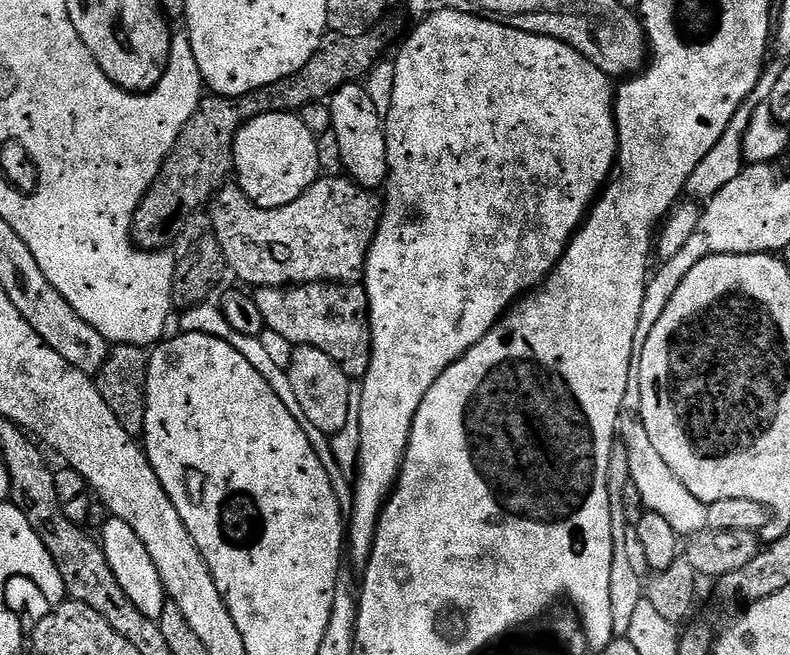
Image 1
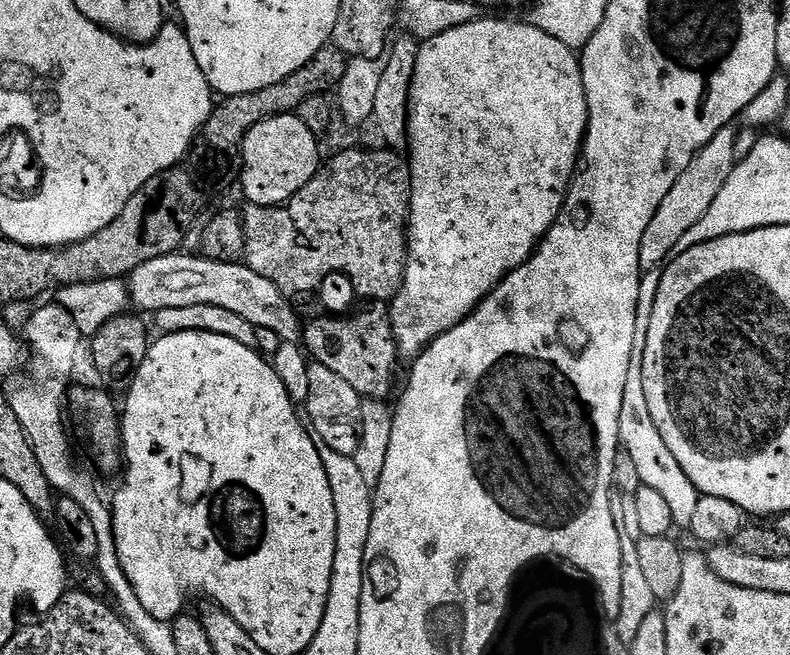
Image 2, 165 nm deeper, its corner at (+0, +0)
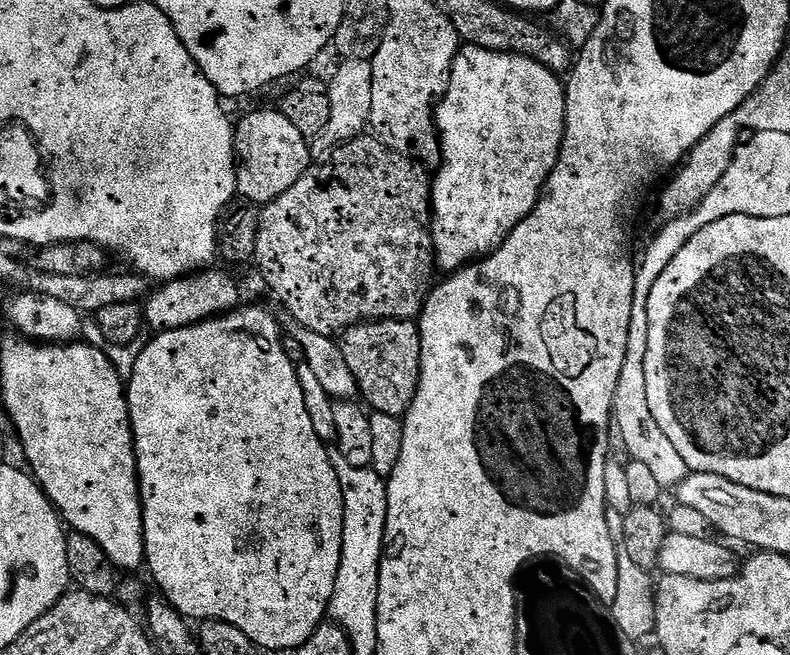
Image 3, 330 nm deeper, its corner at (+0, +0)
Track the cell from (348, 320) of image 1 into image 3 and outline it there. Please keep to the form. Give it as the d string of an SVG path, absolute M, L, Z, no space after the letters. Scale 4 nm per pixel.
M370 320L347 328L339 345L350 365L350 374L354 374L359 395L364 395L363 403L372 412L403 418L414 402L420 381L419 327L411 320Z

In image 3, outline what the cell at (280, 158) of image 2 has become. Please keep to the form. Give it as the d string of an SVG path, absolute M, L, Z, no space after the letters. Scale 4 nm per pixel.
M279 110L242 116L239 117L240 124L238 120L234 128L238 161L236 190L248 203L263 206L286 194L286 190L290 190L290 186L294 186L294 182L308 171L314 157L309 137L302 135L294 127L294 122Z

